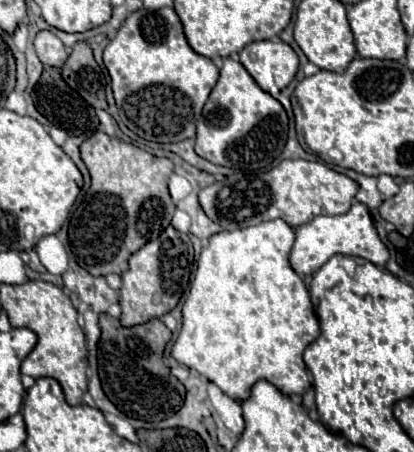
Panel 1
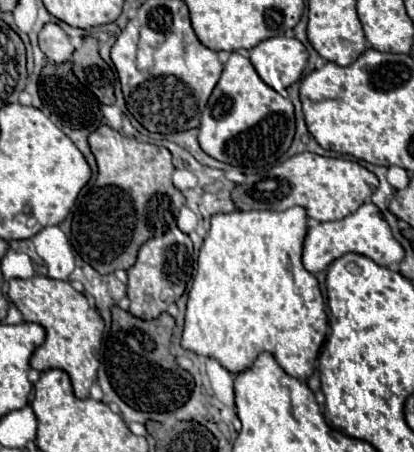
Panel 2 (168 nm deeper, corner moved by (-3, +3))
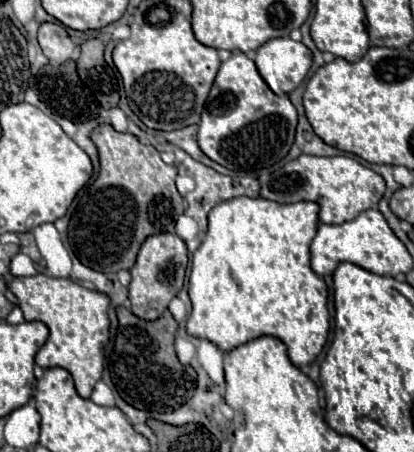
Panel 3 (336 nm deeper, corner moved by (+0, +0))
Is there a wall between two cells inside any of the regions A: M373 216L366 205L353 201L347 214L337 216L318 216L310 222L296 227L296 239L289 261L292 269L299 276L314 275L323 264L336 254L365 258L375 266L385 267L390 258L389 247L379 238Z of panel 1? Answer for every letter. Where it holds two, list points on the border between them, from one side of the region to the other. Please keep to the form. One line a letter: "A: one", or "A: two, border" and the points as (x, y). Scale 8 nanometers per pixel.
A: one

